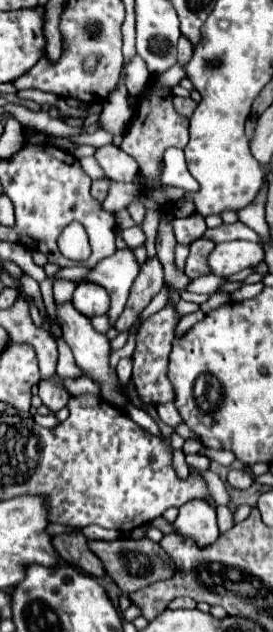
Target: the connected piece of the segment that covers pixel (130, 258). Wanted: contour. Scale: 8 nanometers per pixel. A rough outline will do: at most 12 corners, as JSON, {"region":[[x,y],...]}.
{"region":[[117,251],[89,269],[79,285],[107,289],[109,325],[123,313],[139,265],[133,251]]}

